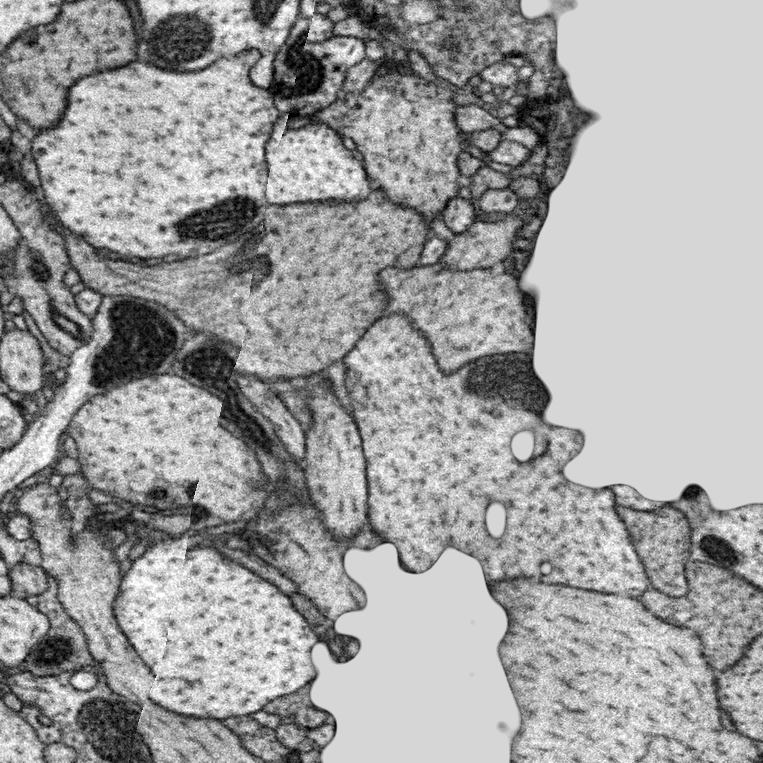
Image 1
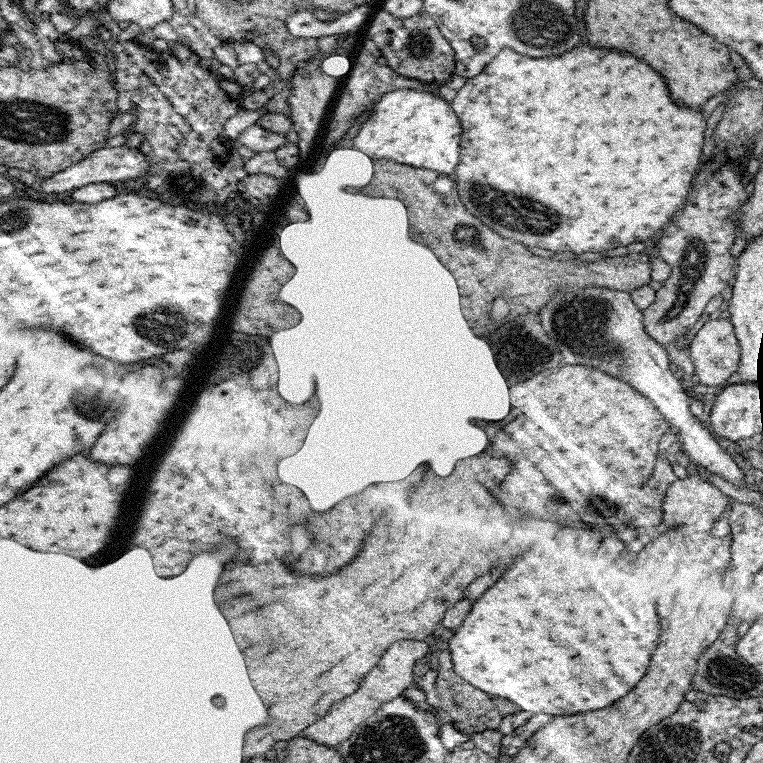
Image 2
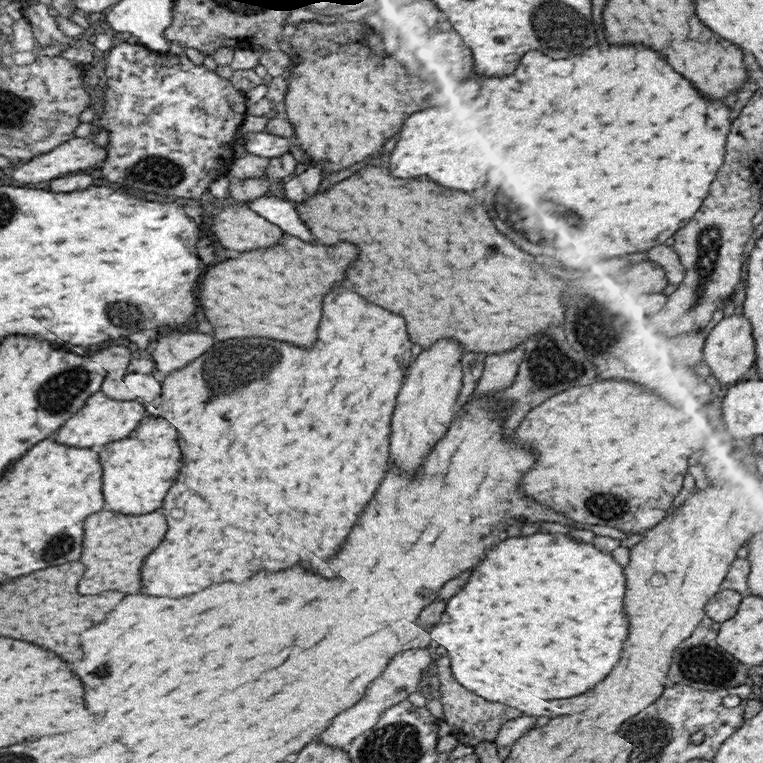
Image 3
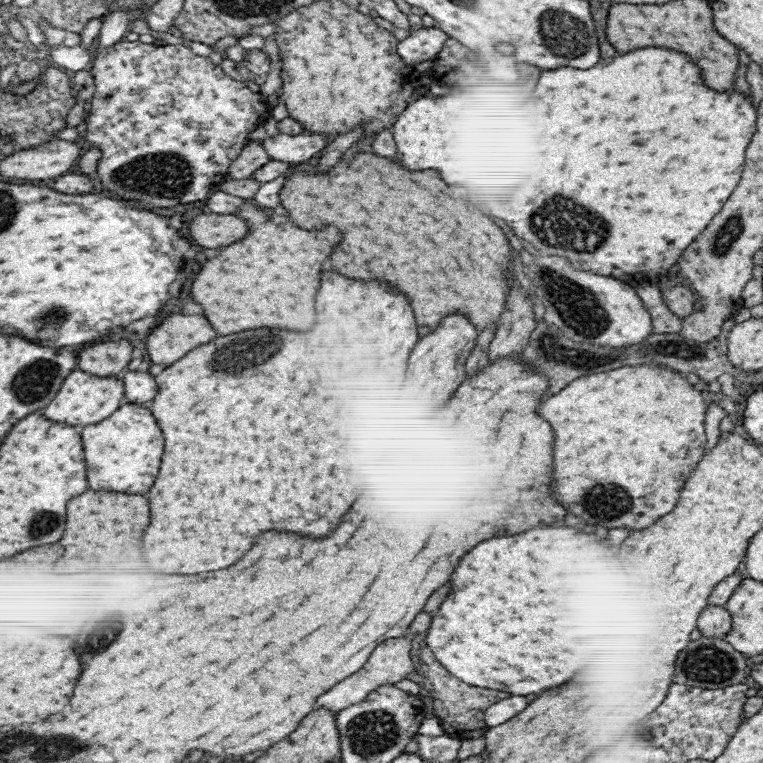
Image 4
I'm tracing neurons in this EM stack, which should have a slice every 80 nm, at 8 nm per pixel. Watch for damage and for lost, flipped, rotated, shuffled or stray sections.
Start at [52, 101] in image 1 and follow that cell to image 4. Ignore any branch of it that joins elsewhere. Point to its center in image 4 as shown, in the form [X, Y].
[686, 26]

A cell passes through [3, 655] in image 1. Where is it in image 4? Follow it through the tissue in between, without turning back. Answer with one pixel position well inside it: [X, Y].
[756, 610]

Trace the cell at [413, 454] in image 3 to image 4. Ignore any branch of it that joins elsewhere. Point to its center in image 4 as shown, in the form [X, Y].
[435, 368]

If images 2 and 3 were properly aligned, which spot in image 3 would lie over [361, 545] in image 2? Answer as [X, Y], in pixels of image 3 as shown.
[352, 542]

